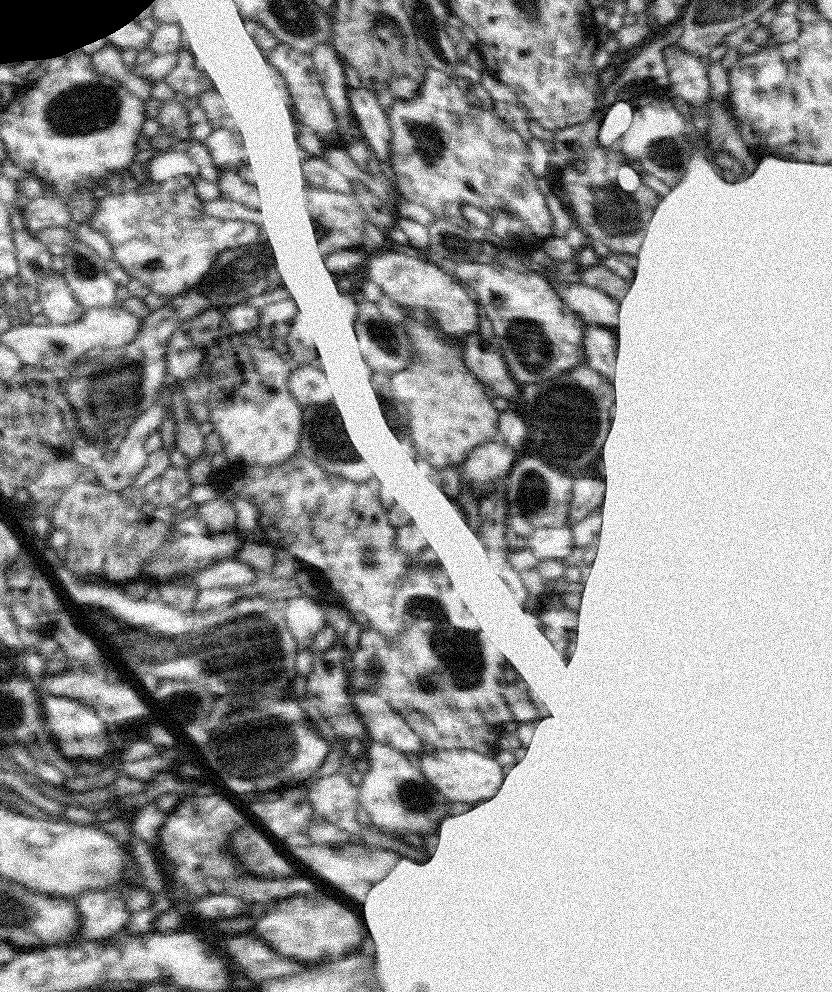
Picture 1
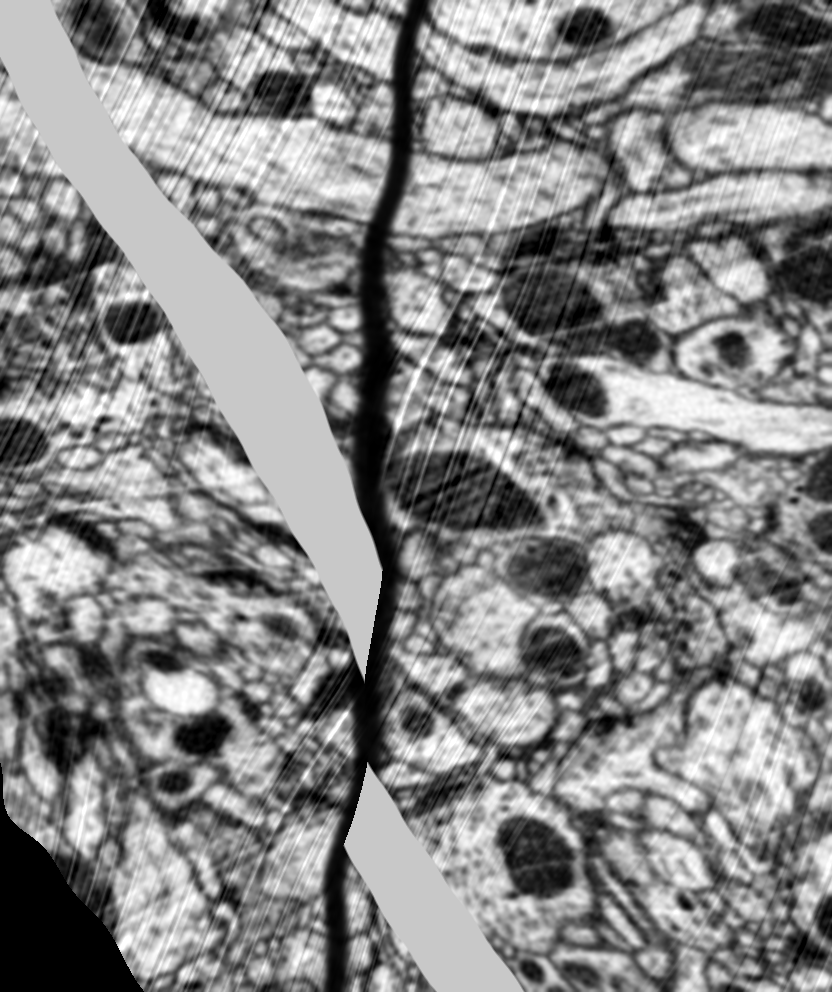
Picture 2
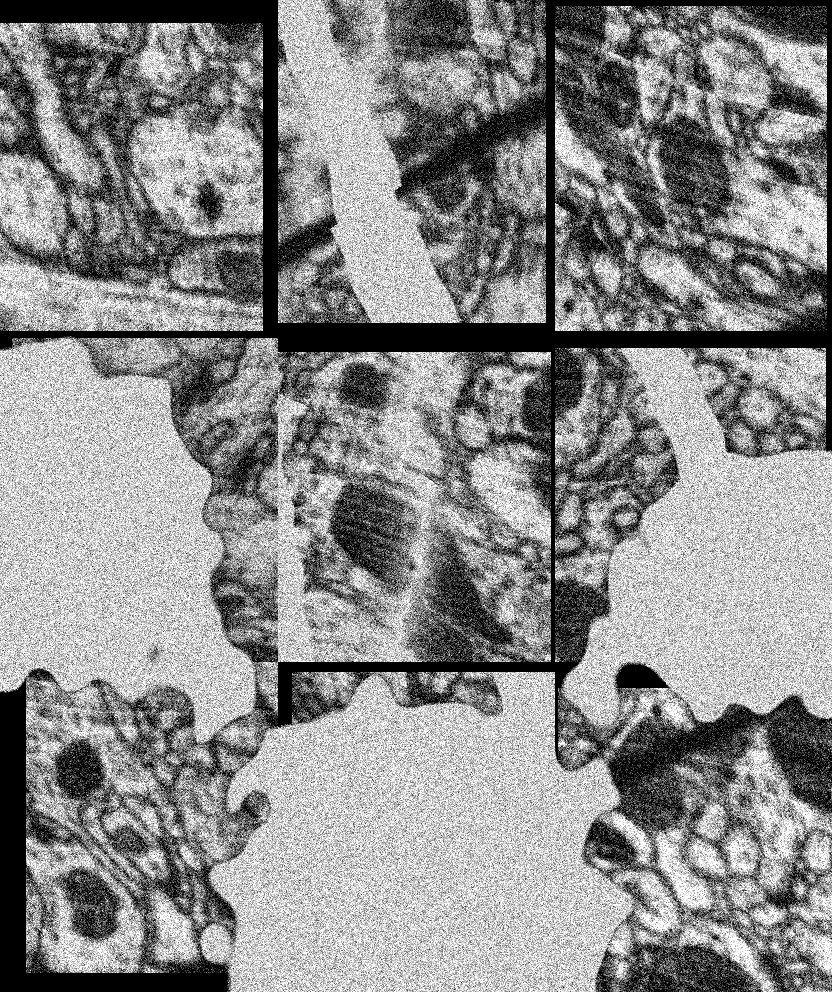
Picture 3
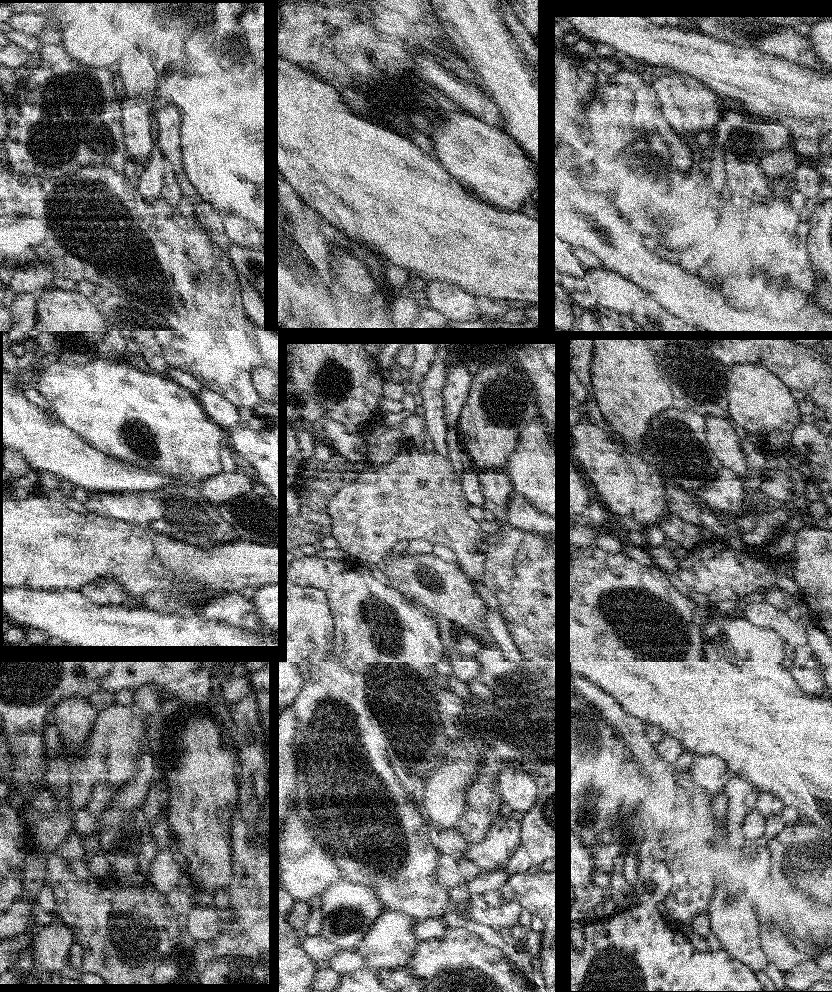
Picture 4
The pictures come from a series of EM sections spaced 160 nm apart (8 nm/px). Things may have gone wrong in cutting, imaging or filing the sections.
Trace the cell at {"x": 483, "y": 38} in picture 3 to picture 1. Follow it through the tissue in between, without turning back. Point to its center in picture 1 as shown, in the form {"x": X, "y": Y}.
{"x": 312, "y": 389}

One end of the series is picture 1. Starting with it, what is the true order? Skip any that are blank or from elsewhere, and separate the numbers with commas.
1, 2, 4, 3

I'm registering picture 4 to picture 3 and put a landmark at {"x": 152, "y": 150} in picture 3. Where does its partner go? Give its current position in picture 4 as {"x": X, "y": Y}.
{"x": 84, "y": 407}

